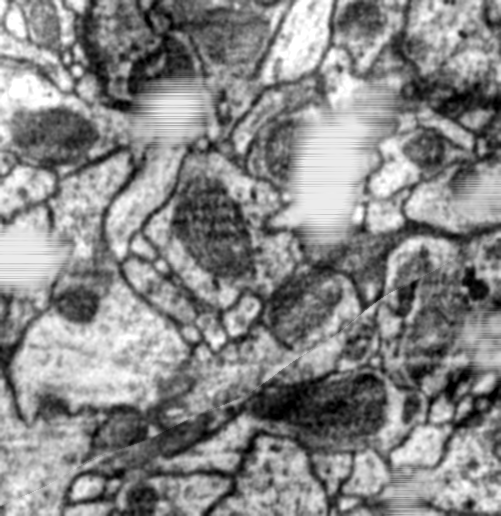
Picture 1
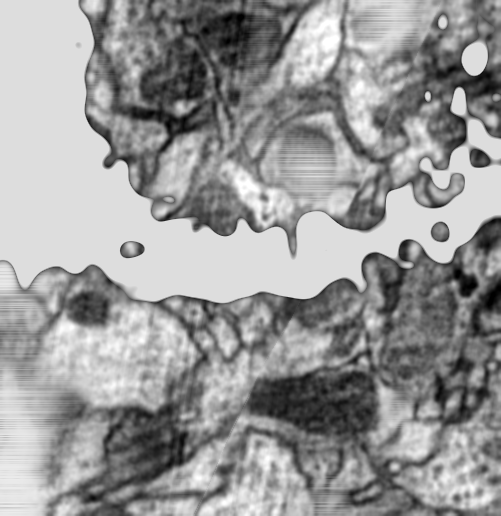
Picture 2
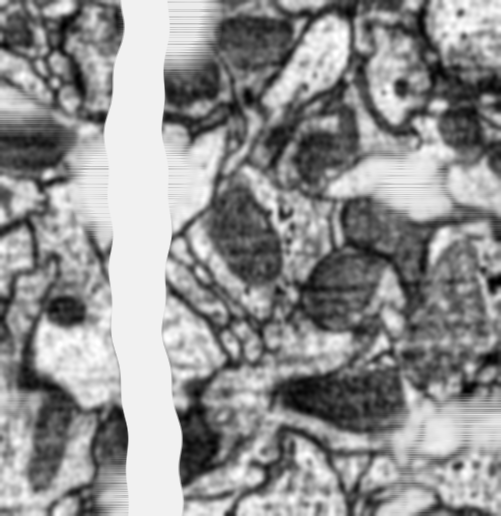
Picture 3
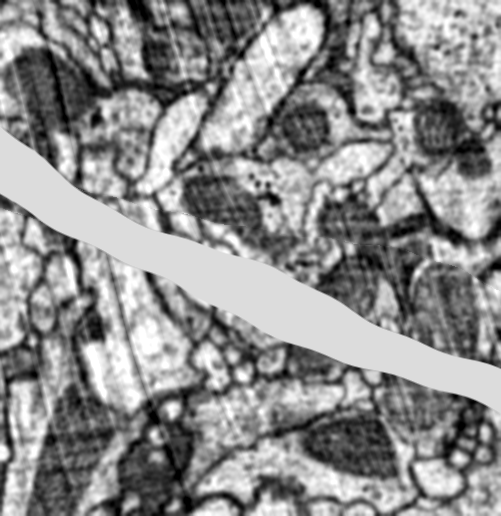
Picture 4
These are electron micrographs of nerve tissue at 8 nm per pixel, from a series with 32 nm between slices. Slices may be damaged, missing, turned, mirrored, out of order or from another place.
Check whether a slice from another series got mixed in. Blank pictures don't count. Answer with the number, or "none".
none

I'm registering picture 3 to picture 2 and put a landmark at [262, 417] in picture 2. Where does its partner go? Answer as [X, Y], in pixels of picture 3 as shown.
[292, 414]

